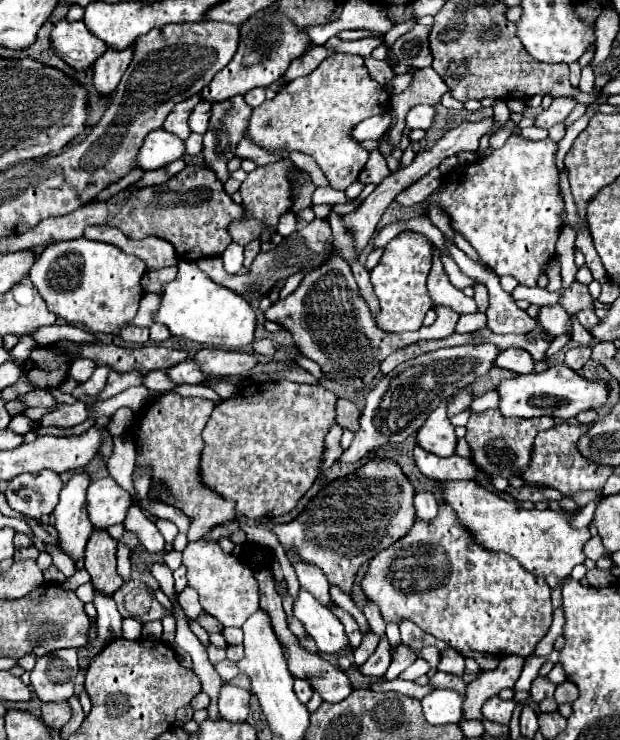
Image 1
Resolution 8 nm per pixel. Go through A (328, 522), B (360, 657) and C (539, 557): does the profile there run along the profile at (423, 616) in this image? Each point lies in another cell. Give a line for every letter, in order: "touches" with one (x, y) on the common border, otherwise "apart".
A: touches (394, 541)
B: apart
C: touches (490, 549)

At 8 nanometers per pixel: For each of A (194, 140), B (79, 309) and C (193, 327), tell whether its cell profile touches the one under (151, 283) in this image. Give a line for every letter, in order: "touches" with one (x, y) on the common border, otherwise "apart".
A: apart
B: touches (140, 282)
C: touches (170, 281)

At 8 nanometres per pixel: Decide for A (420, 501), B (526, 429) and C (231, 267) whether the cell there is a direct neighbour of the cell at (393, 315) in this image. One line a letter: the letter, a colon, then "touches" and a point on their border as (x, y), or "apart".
A: apart
B: apart
C: apart

